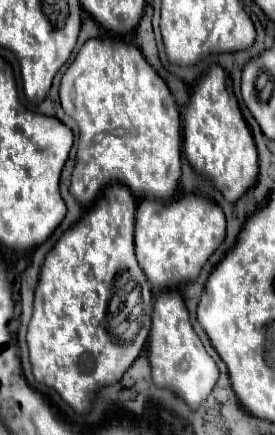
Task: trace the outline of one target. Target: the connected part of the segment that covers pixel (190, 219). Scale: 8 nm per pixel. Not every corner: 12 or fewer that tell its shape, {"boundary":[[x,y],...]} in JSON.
{"boundary":[[144,199],[136,257],[154,289],[194,281],[226,235],[210,199]]}

